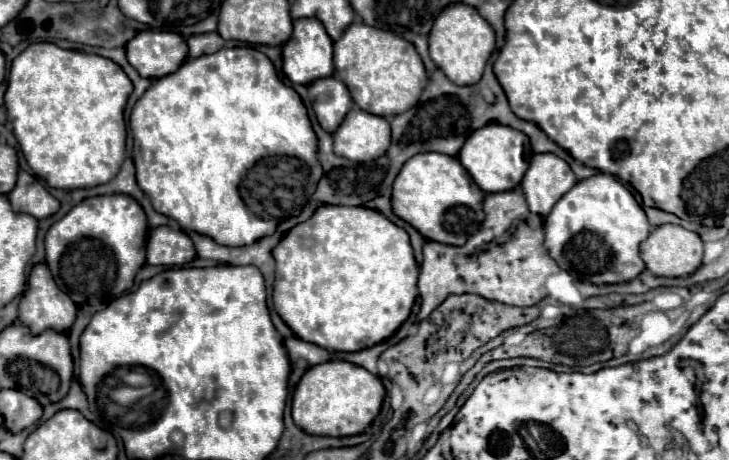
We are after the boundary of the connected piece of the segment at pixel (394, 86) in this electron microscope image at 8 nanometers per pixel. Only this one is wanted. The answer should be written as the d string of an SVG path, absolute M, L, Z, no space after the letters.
M353 22L333 44L335 78L347 84L353 102L377 116L395 116L413 108L427 84L427 74L415 46L401 36Z

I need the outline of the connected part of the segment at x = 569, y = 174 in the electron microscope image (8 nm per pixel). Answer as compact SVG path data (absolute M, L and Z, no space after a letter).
M535 154L523 176L521 188L529 210L547 216L555 202L577 182L573 170L555 154Z

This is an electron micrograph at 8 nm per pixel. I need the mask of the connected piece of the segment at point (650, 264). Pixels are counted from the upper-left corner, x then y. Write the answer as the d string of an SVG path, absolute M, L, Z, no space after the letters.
M657 226L641 244L641 260L655 276L689 276L703 258L701 238L683 226Z

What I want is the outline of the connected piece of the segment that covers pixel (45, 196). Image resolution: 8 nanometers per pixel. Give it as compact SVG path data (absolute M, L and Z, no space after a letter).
M19 172L13 188L13 210L31 214L35 218L47 218L59 210L59 202L45 190L45 186L29 172Z

